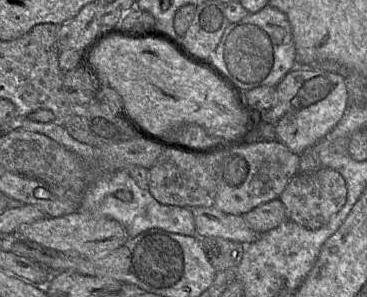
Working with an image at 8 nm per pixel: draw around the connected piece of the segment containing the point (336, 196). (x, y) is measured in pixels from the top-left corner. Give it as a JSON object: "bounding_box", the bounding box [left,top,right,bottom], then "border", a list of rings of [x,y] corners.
{"bounding_box":[279,168,347,229],"border":[[[321,168],[312,173],[297,173],[287,184],[279,199],[282,201],[288,220],[308,229],[318,229],[331,219],[345,204],[347,185],[336,170]]]}

